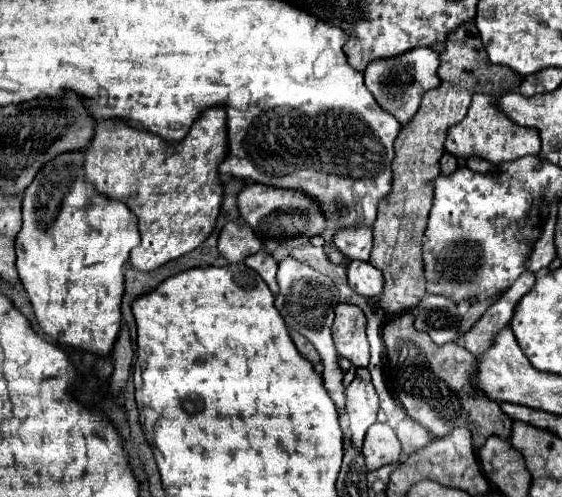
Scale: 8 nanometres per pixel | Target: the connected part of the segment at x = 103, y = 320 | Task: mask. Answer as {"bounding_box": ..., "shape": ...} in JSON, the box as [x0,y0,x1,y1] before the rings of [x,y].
{"bounding_box":[16,152,140,356],"shape":[[[68,152],[48,162],[26,188],[22,198],[24,224],[16,236],[16,268],[24,290],[32,302],[42,330],[56,342],[108,356],[122,328],[120,302],[124,294],[124,264],[134,246],[140,244],[136,216],[124,202],[94,194],[94,186],[84,180],[84,152]]]}

